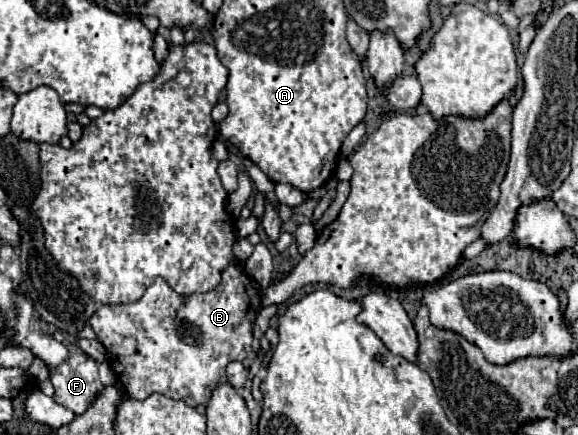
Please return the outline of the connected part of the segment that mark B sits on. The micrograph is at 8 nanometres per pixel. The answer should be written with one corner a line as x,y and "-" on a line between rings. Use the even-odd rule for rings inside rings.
230,262
230,266
222,272
220,284
210,292
184,296
174,292
162,277
158,277
136,302
100,306
90,318
90,326
96,332
98,340
104,344
108,352
108,364
126,388
128,398
146,400
146,396
160,392
172,400
184,400
188,406
198,406
206,404
212,390
218,384
226,382
226,366
232,360
246,360
258,356
252,338
252,322
258,310
260,294
256,292
248,274
240,266

